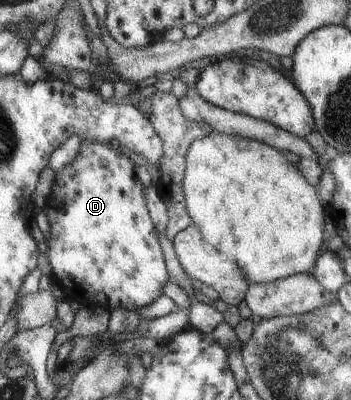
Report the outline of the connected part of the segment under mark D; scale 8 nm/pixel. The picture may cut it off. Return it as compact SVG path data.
M80 140L78 152L71 163L64 165L60 171L55 173L53 186L50 188L43 213L47 217L49 223L49 238L45 239L47 243L47 251L45 255L51 267L51 277L54 282L64 291L64 298L72 300L85 306L100 306L105 310L113 310L117 307L122 309L130 309L136 311L139 307L148 306L152 303L162 291L162 285L166 281L166 269L164 269L164 259L160 253L160 245L156 241L156 233L152 227L151 217L148 217L146 211L147 199L144 199L144 185L136 179L134 175L134 163L131 159L124 157L124 152L115 150L110 143L97 142L96 140Z

